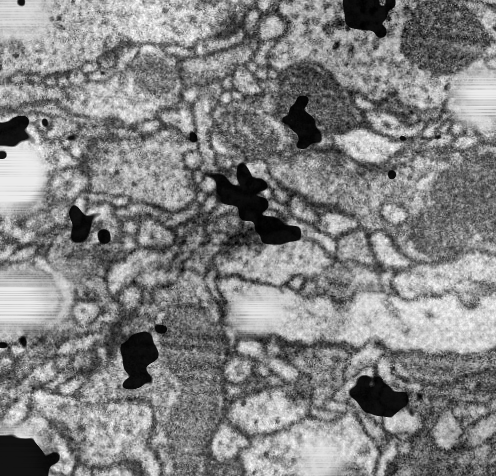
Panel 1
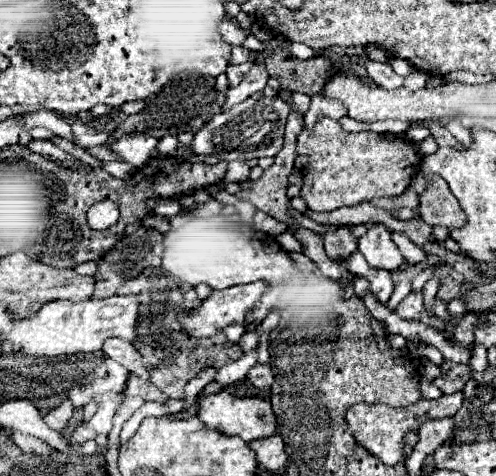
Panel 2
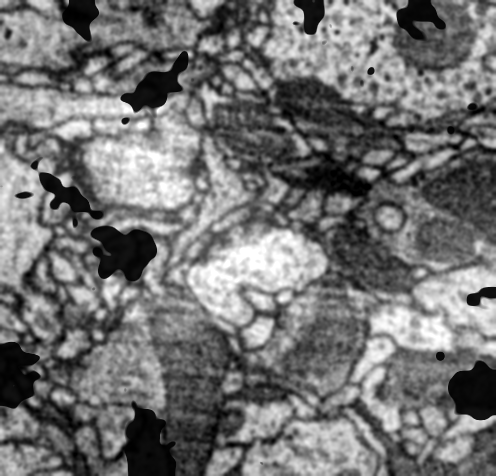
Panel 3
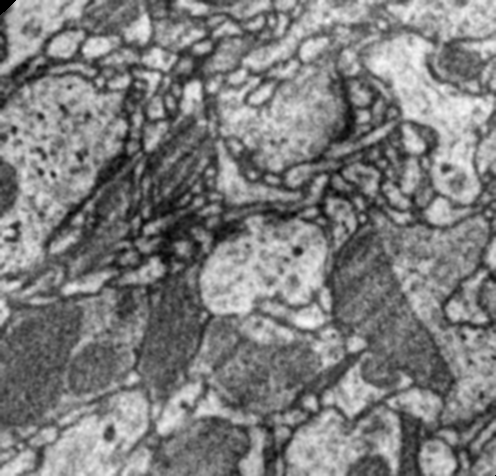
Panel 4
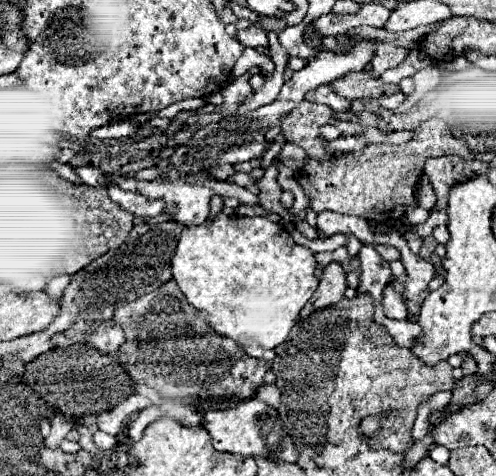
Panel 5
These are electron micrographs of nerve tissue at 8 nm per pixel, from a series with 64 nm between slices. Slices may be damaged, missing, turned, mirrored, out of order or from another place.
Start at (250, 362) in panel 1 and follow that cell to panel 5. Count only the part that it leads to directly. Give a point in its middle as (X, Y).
(268, 393)

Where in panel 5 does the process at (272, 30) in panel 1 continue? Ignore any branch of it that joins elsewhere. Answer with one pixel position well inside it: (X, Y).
(255, 37)

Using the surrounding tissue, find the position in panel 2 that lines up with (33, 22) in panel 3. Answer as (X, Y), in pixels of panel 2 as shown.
(462, 22)

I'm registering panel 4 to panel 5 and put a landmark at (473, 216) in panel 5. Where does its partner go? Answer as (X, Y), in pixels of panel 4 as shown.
(410, 80)

